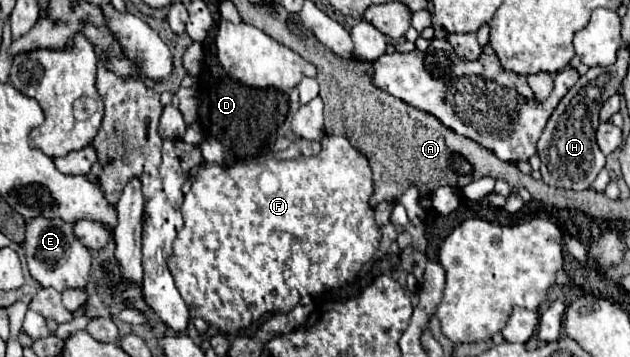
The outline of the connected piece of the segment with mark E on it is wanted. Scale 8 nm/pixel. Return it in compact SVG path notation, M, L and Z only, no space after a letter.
M33 217L27 221L25 227L25 241L23 251L27 257L27 267L31 277L41 287L51 287L63 293L71 287L85 287L91 271L91 255L85 245L75 237L75 225L63 219L47 219L47 217Z

